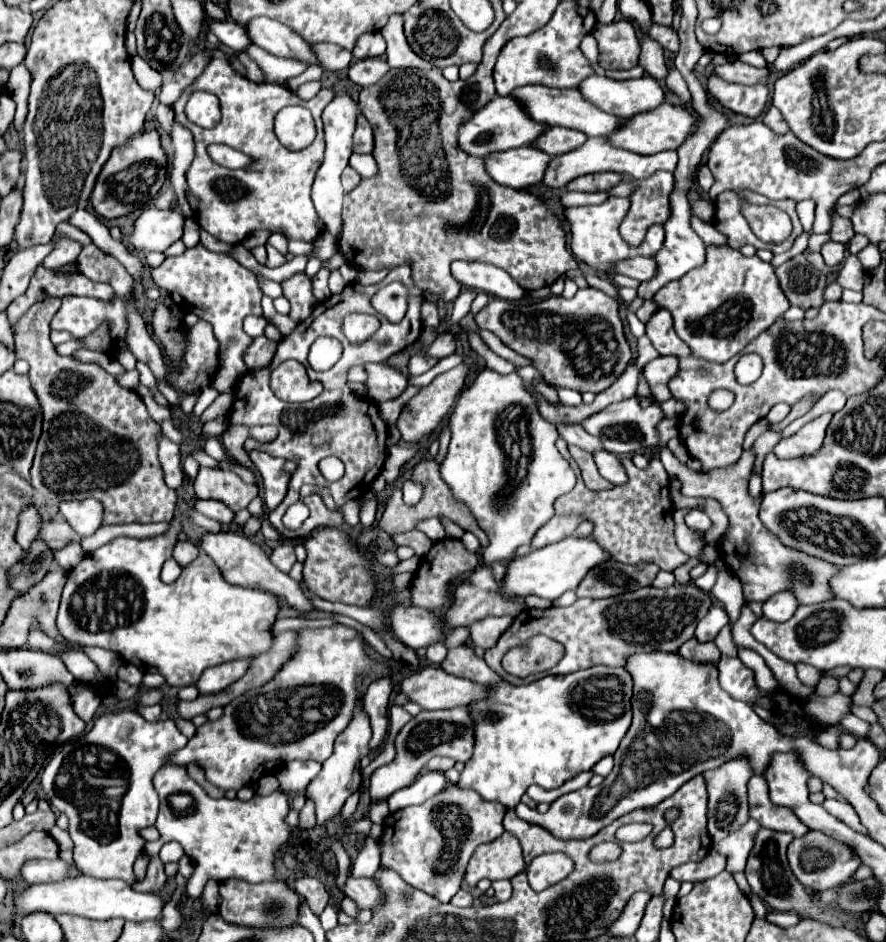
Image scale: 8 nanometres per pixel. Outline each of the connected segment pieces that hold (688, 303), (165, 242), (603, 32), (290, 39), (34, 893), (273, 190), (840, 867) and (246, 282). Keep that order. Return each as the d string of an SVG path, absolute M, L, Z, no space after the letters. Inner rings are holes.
M708 246L706 264L702 268L690 270L680 280L662 286L652 300L658 308L664 308L672 314L676 334L690 346L692 356L720 364L728 362L734 354L742 350L742 346L746 346L750 340L754 340L758 334L770 328L790 308L788 298L780 290L772 264L762 262L758 256L742 256L738 250L726 246Z
M144 210L134 222L130 244L140 252L164 252L170 244L182 238L184 216L174 210Z
M620 20L612 24L598 24L592 32L598 40L599 58L612 70L634 68L638 64L640 42L632 22Z
M254 18L250 20L246 30L254 44L262 46L274 56L302 60L308 66L320 66L318 58L314 56L312 44L306 42L302 36L294 34L292 28L286 28L286 24L280 24L278 20Z
M78 876L78 878L66 878L62 882L34 884L16 898L18 914L50 912L50 914L76 914L76 916L86 916L94 920L122 918L122 920L134 920L134 922L160 918L164 904L166 900L160 892L138 892L124 880L98 880L92 876Z
M214 58L210 66L204 70L204 74L184 90L184 94L174 102L174 118L192 130L196 140L196 158L186 174L190 190L200 198L198 204L198 222L202 230L216 236L218 240L224 240L232 246L240 244L250 232L254 230L268 230L268 232L280 232L288 240L304 240L314 242L320 234L318 230L318 214L314 210L310 190L314 176L322 164L324 156L324 130L320 114L322 110L334 100L334 90L322 88L316 98L304 102L300 100L290 88L280 84L256 84L248 78L240 76L232 70L228 60ZM204 90L212 92L220 98L222 106L222 120L216 128L204 130L188 122L184 116L184 104L190 96L190 92ZM300 104L308 108L316 120L318 136L316 140L298 152L292 152L284 148L276 134L274 134L274 116L280 108ZM210 144L226 144L240 152L250 154L252 164L244 170L228 170L218 164L214 164L206 152Z
M808 830L806 836L794 838L790 842L788 862L790 862L794 876L800 880L800 884L804 884L806 888L810 888L814 892L836 888L836 886L848 882L860 866L858 856L854 856L854 850L848 844L838 844L838 840L834 840L832 836L826 836L818 830Z
M196 244L180 256L168 256L158 268L152 270L152 278L172 296L176 306L180 306L184 312L194 312L202 320L212 324L220 348L224 350L224 366L220 368L212 384L218 392L230 392L234 380L240 380L248 370L242 362L242 354L250 344L250 336L244 334L242 320L248 314L263 316L262 290L258 286L256 276L248 268L238 264L234 258L214 254L202 244Z

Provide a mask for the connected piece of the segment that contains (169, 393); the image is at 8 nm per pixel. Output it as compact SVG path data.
M157 381L158 390L171 405L180 405L180 393L164 381Z

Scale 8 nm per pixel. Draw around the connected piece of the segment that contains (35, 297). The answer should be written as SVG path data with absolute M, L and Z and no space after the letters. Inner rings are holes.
M68 264L64 268L60 268L62 272L68 274L56 274L58 270L46 270L44 266L38 268L38 272L32 276L28 290L18 296L18 300L14 300L8 306L8 318L10 324L14 324L26 310L28 306L42 302L44 296L94 296L94 298L102 298L102 300L112 300L114 290L110 284L104 282L92 282L88 280L76 264Z

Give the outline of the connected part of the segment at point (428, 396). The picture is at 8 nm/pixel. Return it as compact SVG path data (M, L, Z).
M459 364L456 368L452 368L452 370L436 376L428 386L424 386L418 392L418 396L414 396L408 402L408 406L402 410L402 414L400 414L396 423L396 427L405 442L418 443L424 436L436 430L448 415L450 408L453 408L456 398L464 386L468 372L470 372L468 364Z

